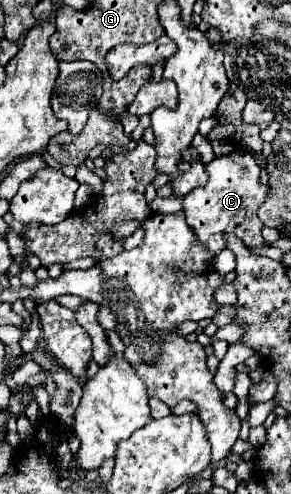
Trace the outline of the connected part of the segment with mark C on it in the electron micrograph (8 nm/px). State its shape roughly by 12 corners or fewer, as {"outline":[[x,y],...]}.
{"outline":[[245,151],[215,157],[207,185],[183,199],[213,255],[223,235],[267,247],[257,209],[269,197]]}

